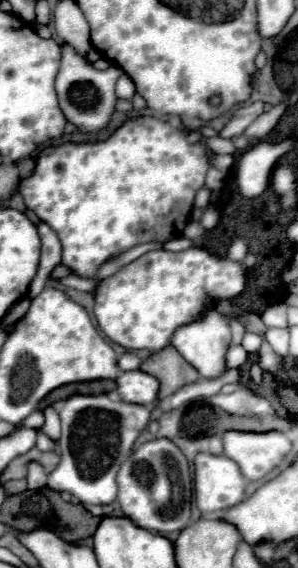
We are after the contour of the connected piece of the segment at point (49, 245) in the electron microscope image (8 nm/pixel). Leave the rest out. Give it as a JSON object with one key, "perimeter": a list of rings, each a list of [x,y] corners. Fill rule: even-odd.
{"perimeter":[[[43,221],[37,225],[37,229],[41,235],[41,263],[39,263],[39,271],[37,271],[35,279],[29,285],[29,297],[31,299],[43,291],[51,269],[61,263],[61,243],[59,243],[57,233]]]}

